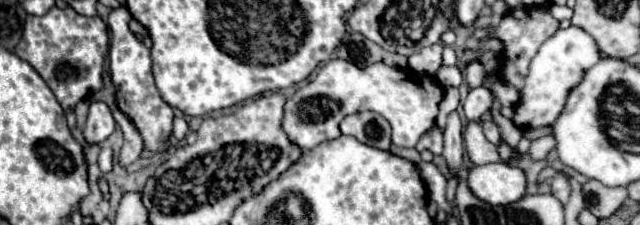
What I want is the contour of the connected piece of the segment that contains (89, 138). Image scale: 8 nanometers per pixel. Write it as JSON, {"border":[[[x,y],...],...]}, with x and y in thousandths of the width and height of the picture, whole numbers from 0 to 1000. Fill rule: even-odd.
{"border":[[[142,458],[139,520],[136,520],[136,547],[130,573],[133,627],[139,644],[152,644],[152,636],[164,627],[177,582],[180,582],[180,529],[177,529],[170,476],[164,458]]]}

